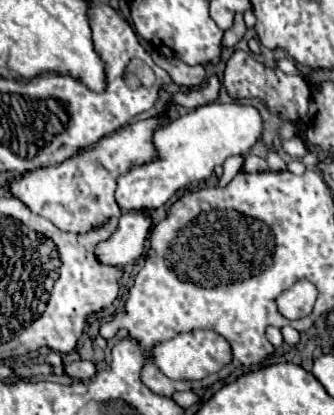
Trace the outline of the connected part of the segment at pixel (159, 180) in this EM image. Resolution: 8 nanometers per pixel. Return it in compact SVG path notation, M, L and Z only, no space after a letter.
M208 103L194 111L180 115L158 127L152 135L152 145L158 159L142 165L130 165L126 173L116 179L114 199L122 211L152 211L162 207L178 189L194 181L208 179L216 165L228 157L246 155L258 141L262 131L262 117L256 107L246 103Z

